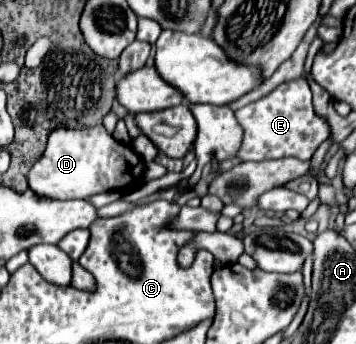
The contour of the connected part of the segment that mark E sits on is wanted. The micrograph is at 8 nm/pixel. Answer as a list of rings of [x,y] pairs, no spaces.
[[[306,78],[282,82],[268,96],[236,110],[236,118],[244,128],[244,142],[238,152],[240,160],[262,160],[262,158],[284,158],[284,156],[310,160],[316,148],[330,134],[326,120],[314,114],[312,92]]]

